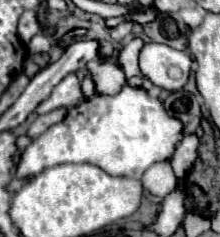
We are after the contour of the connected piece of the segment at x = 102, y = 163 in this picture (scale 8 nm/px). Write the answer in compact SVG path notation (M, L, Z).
M125 85L121 93L113 97L93 95L77 107L71 107L63 123L57 123L43 135L35 137L21 155L17 177L37 175L47 167L61 163L91 163L109 175L141 179L147 167L173 157L177 143L183 139L181 133L181 121L169 117L159 99L149 97L145 89Z

